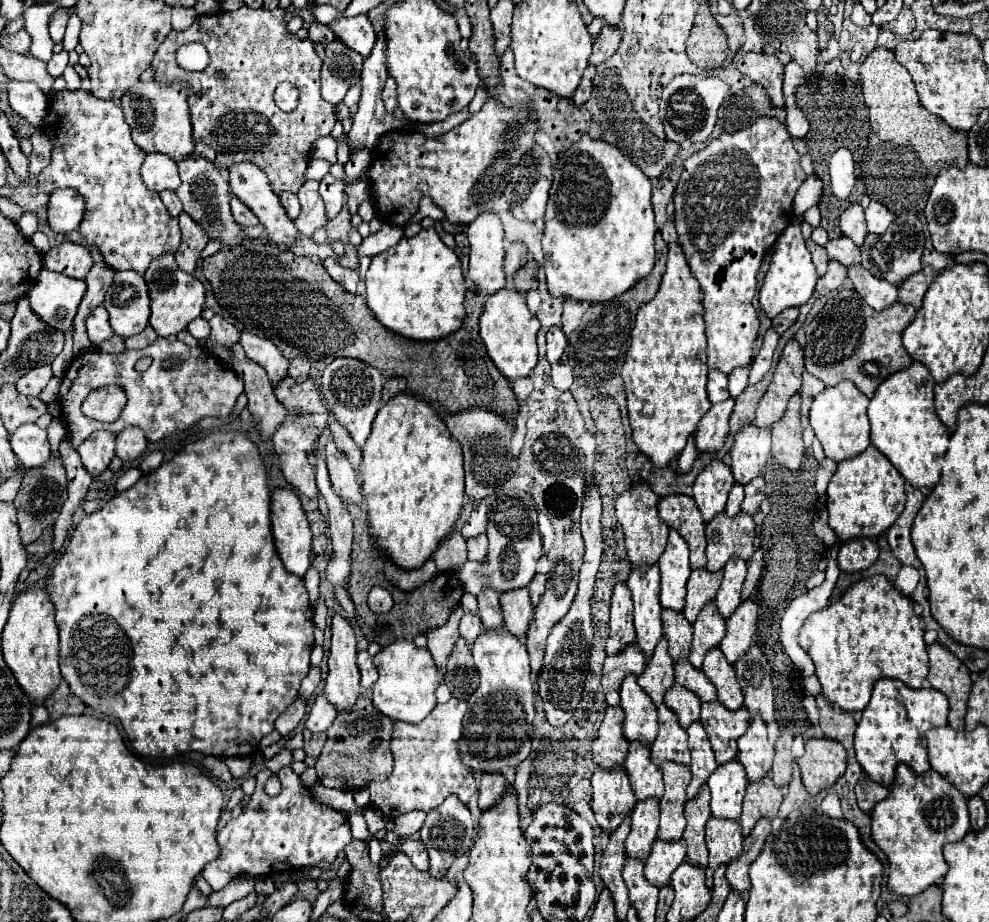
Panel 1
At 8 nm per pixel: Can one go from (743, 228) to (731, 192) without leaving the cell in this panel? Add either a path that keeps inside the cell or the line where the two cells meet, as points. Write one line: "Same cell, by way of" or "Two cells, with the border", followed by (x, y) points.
Same cell, by way of (730, 213)

